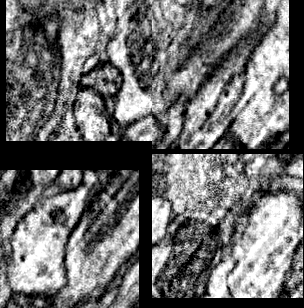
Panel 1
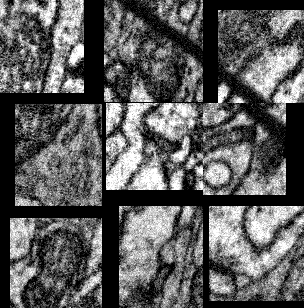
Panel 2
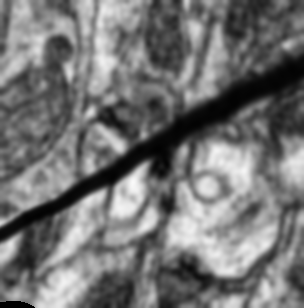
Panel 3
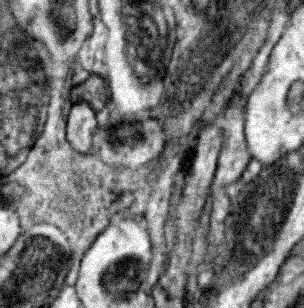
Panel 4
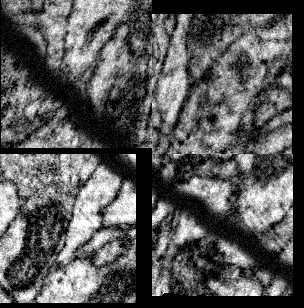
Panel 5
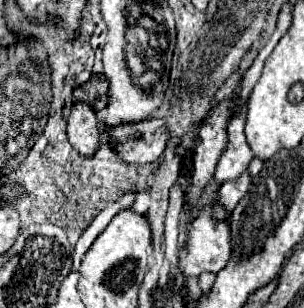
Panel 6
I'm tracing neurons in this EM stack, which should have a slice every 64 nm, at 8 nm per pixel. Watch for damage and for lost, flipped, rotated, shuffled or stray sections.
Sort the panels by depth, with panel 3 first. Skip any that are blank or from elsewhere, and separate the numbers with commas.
3, 5, 2, 1, 6, 4

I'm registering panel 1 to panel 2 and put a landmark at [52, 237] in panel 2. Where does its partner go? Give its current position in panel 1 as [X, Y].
[187, 224]

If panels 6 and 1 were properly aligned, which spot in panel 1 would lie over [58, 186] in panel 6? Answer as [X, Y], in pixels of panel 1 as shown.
[209, 176]

